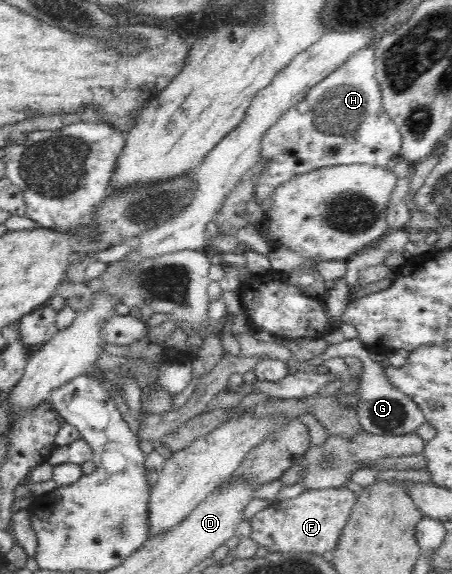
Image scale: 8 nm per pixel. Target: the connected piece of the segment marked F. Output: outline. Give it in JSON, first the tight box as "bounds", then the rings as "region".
{"bounds":[249,487,358,558],"region":[[[345,487],[305,490],[299,497],[273,501],[255,517],[249,519],[252,527],[250,538],[258,547],[266,547],[268,553],[306,551],[328,558],[337,547],[339,535],[347,525],[358,493]]]}

